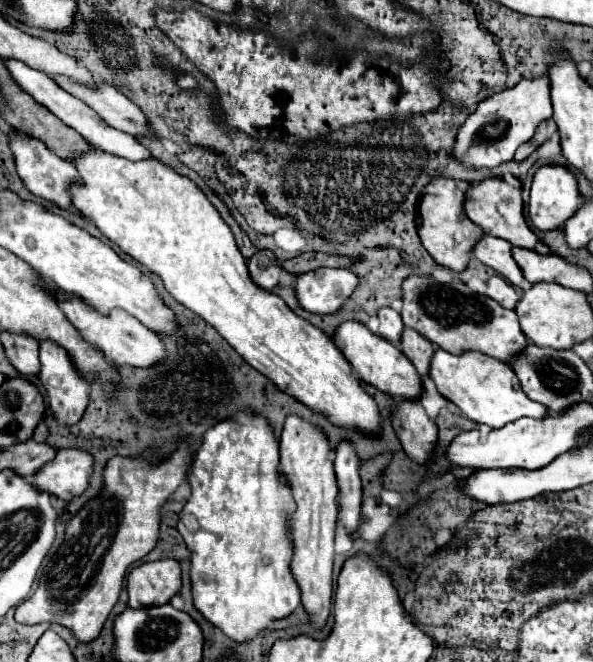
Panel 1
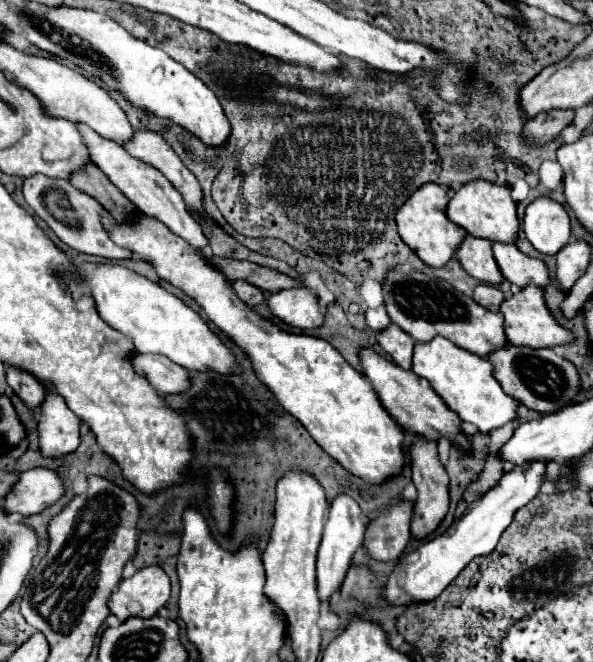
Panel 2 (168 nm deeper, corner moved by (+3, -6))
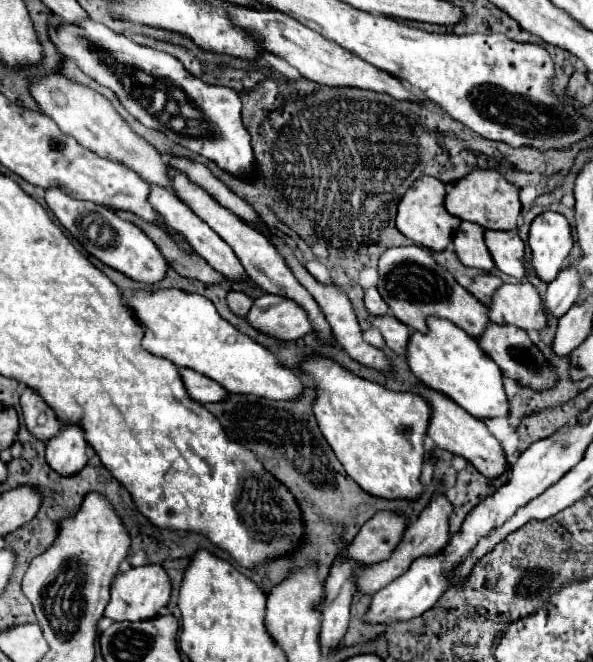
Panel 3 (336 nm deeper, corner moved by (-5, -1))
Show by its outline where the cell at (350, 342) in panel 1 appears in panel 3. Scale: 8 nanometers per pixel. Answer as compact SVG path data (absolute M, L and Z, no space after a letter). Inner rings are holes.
M426 390L424 398L432 406L432 418L430 418L428 436L436 442L438 448L448 450L448 452L452 452L456 456L466 458L486 478L500 478L508 470L510 462L508 462L508 458L506 458L500 442L488 432L486 424L480 418L474 418L472 414L468 414L464 408L460 408L456 402L452 402L450 398L446 398L440 392Z

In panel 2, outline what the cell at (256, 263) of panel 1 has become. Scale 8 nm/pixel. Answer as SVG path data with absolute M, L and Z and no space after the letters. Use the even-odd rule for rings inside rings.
M244 279L234 281L234 291L236 291L236 295L238 295L244 303L248 303L248 305L252 305L252 307L256 307L256 305L260 305L260 303L264 301L264 291L262 291L260 287L244 281Z

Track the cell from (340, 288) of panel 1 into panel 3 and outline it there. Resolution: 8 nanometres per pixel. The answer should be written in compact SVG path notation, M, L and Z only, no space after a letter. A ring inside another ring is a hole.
M262 294L256 298L246 314L246 320L254 330L284 342L298 340L312 328L304 310L300 310L296 302L288 302L288 298L272 294Z

